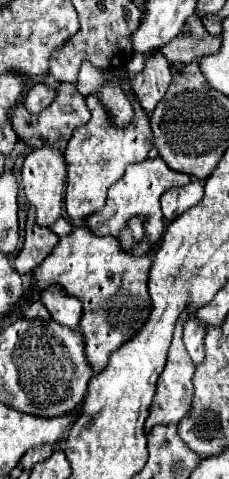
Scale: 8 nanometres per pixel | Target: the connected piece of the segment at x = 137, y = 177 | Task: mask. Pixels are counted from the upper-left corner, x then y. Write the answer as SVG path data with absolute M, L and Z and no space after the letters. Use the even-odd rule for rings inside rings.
M155 158L155 160L143 160L139 164L131 164L127 168L127 172L123 174L121 180L117 180L109 192L107 192L107 204L99 210L93 212L91 216L87 216L85 224L87 228L97 234L97 236L115 236L121 242L121 248L135 254L135 256L145 256L151 254L163 240L163 214L161 214L161 194L167 192L167 188L177 188L183 184L189 184L191 176L187 174L179 174L171 168L167 168L167 164L163 164L163 158ZM131 218L143 218L143 238L135 240L127 228L127 222Z

